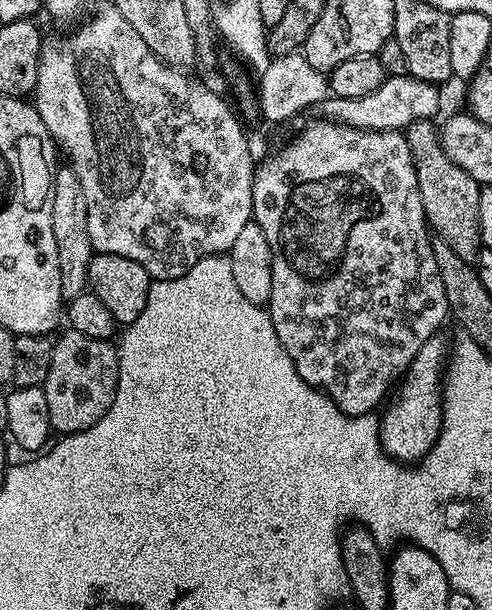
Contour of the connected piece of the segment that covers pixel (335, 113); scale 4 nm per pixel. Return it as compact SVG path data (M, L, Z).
M405 74L388 76L374 94L366 94L366 98L338 98L332 96L323 100L319 111L327 119L335 120L338 124L348 124L352 128L362 128L369 132L395 132L406 130L419 120L432 120L440 108L441 90L435 83L420 81L418 78Z

